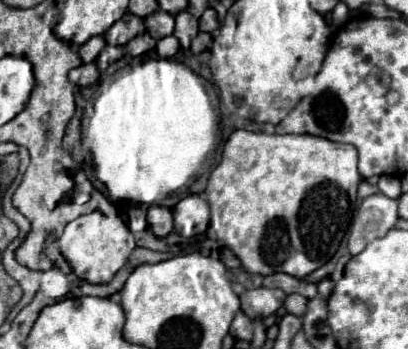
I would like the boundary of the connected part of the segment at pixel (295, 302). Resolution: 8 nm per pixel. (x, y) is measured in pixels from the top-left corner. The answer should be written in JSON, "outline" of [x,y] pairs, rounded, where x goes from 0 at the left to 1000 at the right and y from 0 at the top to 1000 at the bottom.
{"outline":[[[703,845],[703,857],[699,857],[699,880],[703,880],[703,891],[708,897],[718,897],[718,903],[728,903],[728,908],[738,908],[748,891],[752,891],[752,851],[743,851],[743,845]]]}

